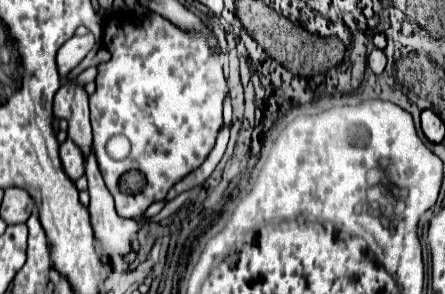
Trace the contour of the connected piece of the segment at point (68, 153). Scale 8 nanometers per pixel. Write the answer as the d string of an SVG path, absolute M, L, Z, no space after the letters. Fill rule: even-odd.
M64 140L60 144L60 160L62 160L64 172L72 180L78 180L84 174L84 154L80 154L80 148L76 148L72 140Z

